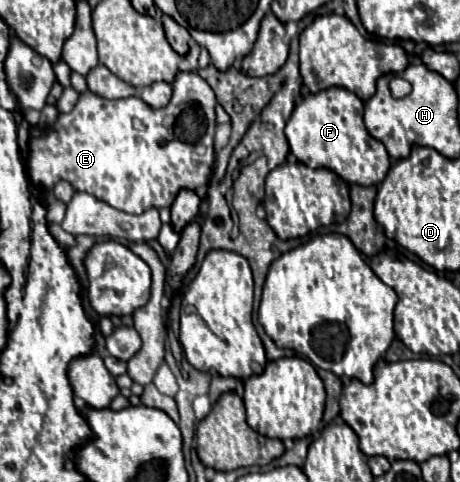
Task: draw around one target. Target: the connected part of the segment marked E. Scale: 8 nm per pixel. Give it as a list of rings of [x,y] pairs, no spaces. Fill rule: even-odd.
[[[196,72],[176,74],[172,98],[164,108],[152,108],[136,96],[108,100],[84,92],[74,110],[60,114],[46,136],[32,138],[28,174],[46,192],[58,180],[68,180],[74,190],[88,192],[128,214],[168,208],[178,190],[196,190],[208,184],[214,166],[214,106],[212,88]]]

